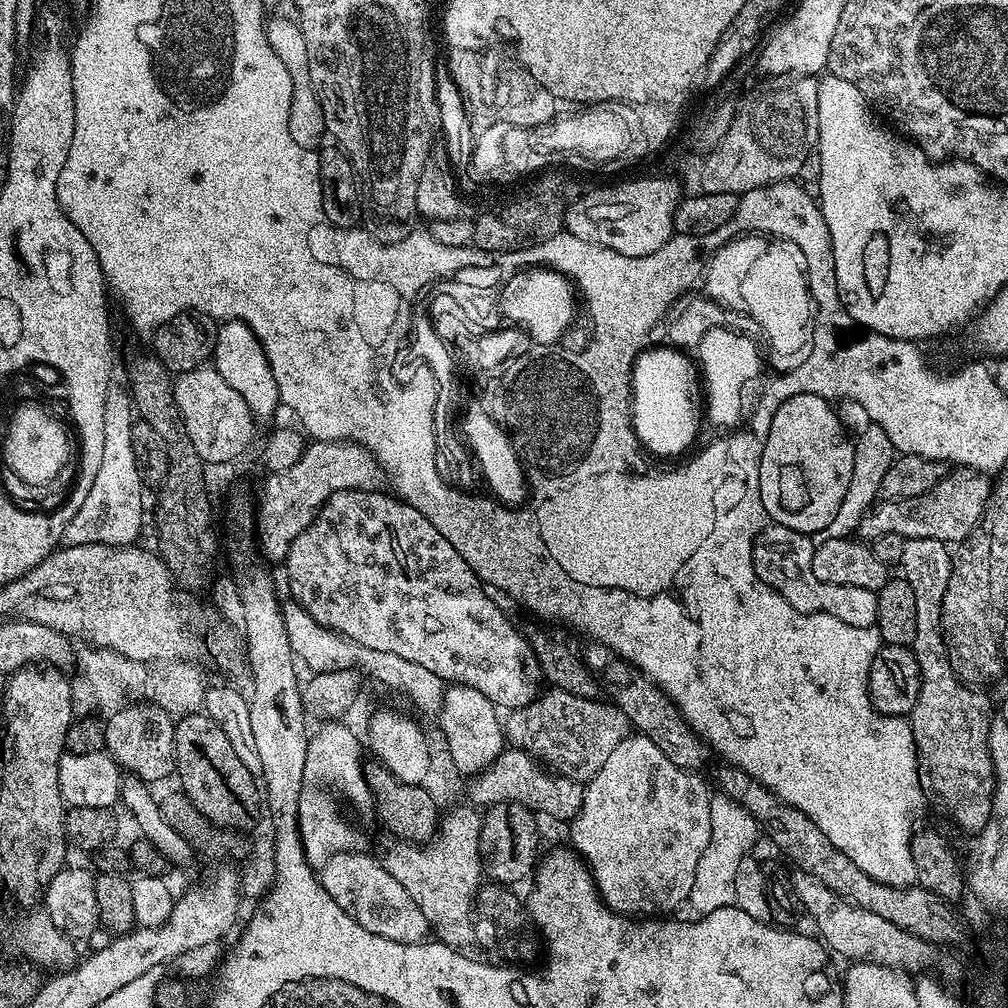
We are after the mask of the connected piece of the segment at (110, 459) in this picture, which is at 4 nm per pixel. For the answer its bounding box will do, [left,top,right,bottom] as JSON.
[63,391,144,546]

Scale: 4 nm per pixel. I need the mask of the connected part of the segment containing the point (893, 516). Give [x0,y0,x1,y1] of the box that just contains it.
[859,467,990,546]

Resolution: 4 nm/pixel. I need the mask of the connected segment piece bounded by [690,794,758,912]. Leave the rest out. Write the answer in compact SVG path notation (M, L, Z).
M716 794L712 796L712 805L710 806L710 842L698 858L696 867L696 877L692 887L690 899L694 906L698 906L701 912L711 909L716 903L716 896L720 890L719 880L724 884L731 883L734 874L738 870L738 862L742 862L749 855L752 848L752 839L758 832L758 825L747 810L735 800L723 795Z

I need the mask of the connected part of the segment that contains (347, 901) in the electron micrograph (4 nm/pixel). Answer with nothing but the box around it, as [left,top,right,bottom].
[319,850,429,944]

